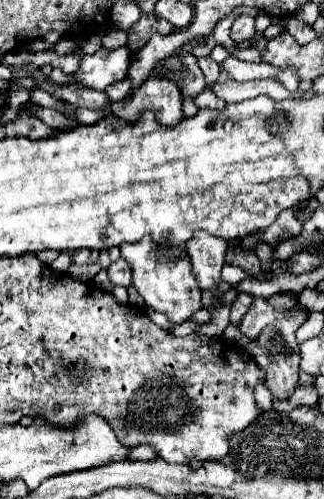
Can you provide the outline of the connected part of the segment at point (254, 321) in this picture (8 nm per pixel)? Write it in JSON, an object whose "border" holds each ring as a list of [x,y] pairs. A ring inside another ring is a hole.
{"border":[[[256,297],[254,303],[252,303],[252,307],[250,307],[250,311],[244,315],[244,321],[240,323],[240,331],[242,331],[244,335],[248,335],[250,339],[256,339],[258,333],[260,333],[266,325],[270,325],[274,319],[278,319],[282,313],[286,313],[286,311],[274,309],[274,307],[268,303],[268,299]]]}

